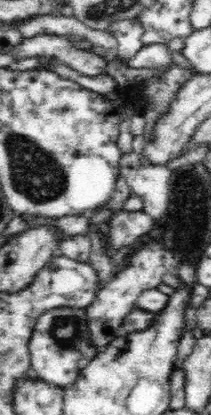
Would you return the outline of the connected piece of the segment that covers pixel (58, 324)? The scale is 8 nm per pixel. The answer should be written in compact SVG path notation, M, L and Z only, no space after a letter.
M69 307L58 308L44 313L36 322L29 341L31 367L38 379L66 388L75 383L83 368L95 360L104 347L94 345L85 310Z

